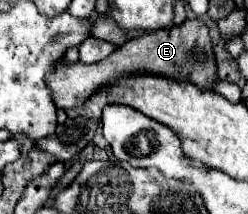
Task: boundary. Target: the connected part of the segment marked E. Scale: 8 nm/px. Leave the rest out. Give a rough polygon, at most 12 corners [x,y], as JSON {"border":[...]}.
{"border":[[202,21],[146,33],[98,63],[50,67],[60,109],[130,73],[212,89],[216,61]]}

